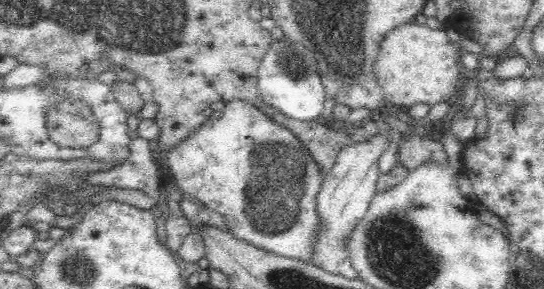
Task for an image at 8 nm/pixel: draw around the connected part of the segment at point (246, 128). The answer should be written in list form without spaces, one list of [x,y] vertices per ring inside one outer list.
[[[231,99],[223,102],[220,113],[219,121],[208,120],[187,140],[166,152],[174,187],[201,207],[220,213],[237,239],[252,243],[259,249],[308,263],[311,261],[309,255],[313,251],[315,229],[319,227],[315,205],[323,172],[297,136],[275,123],[258,107],[240,99]]]

